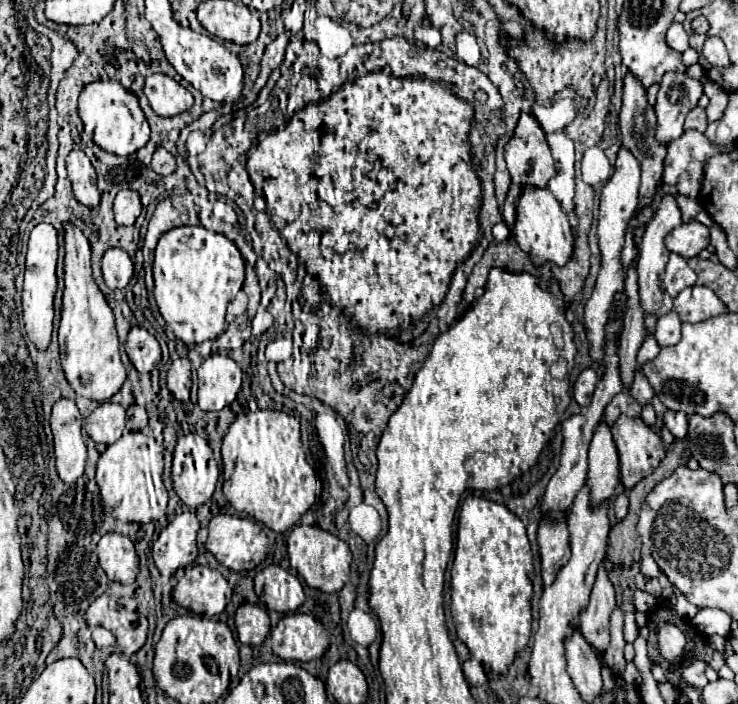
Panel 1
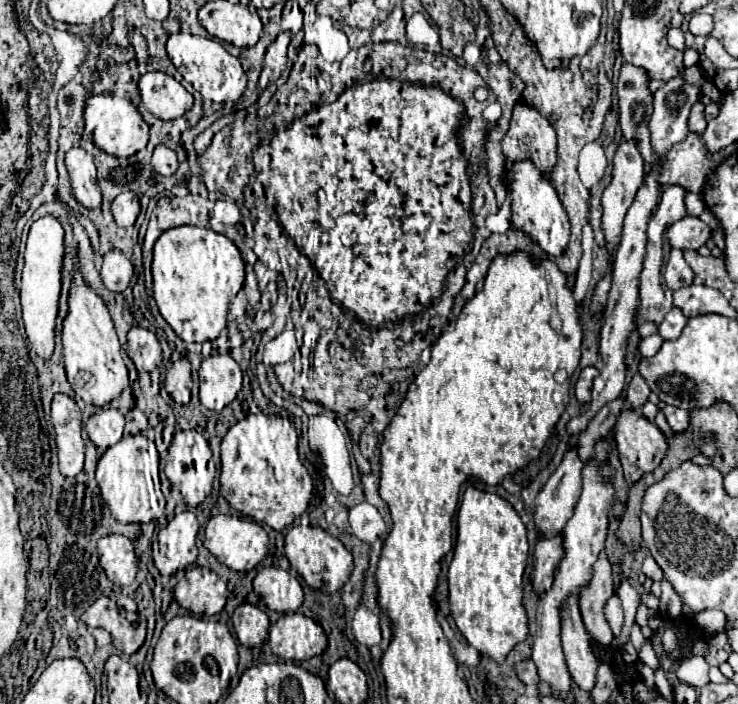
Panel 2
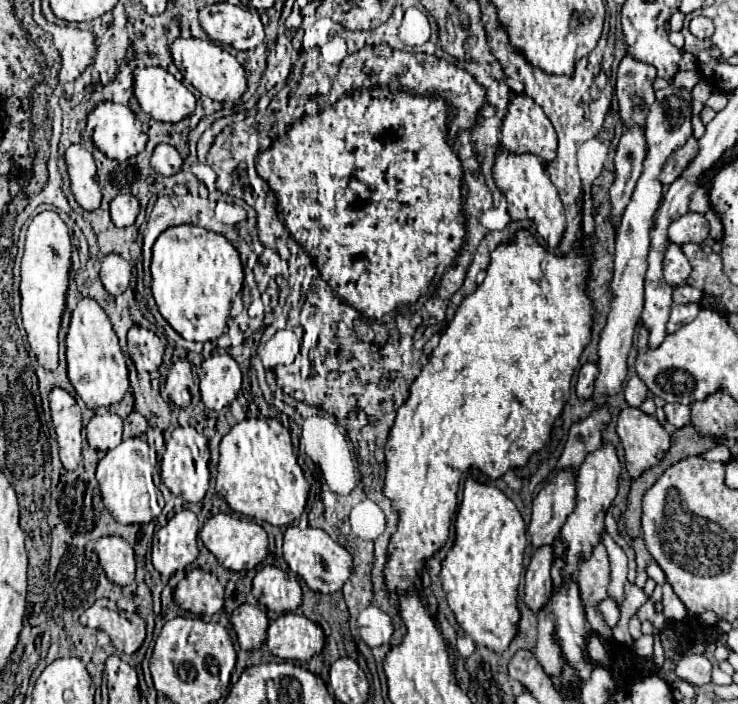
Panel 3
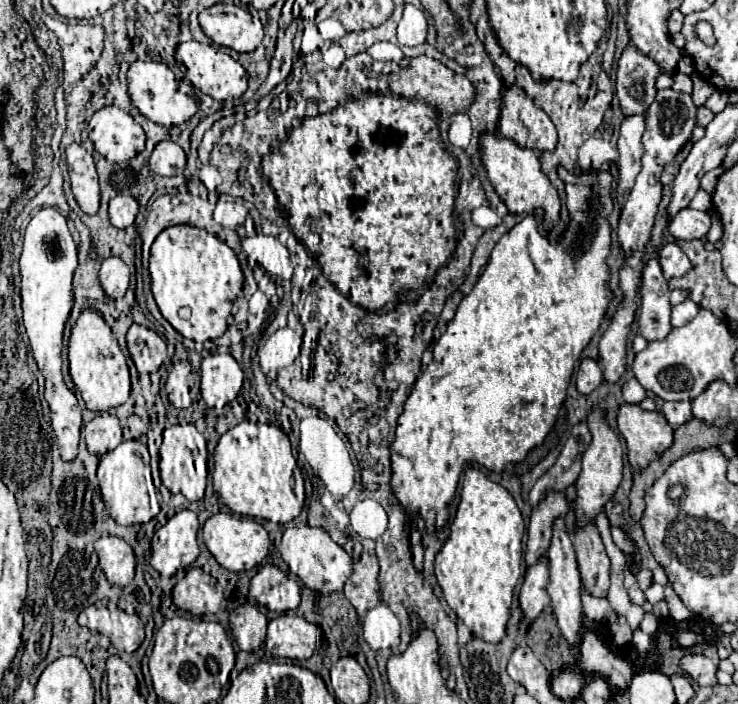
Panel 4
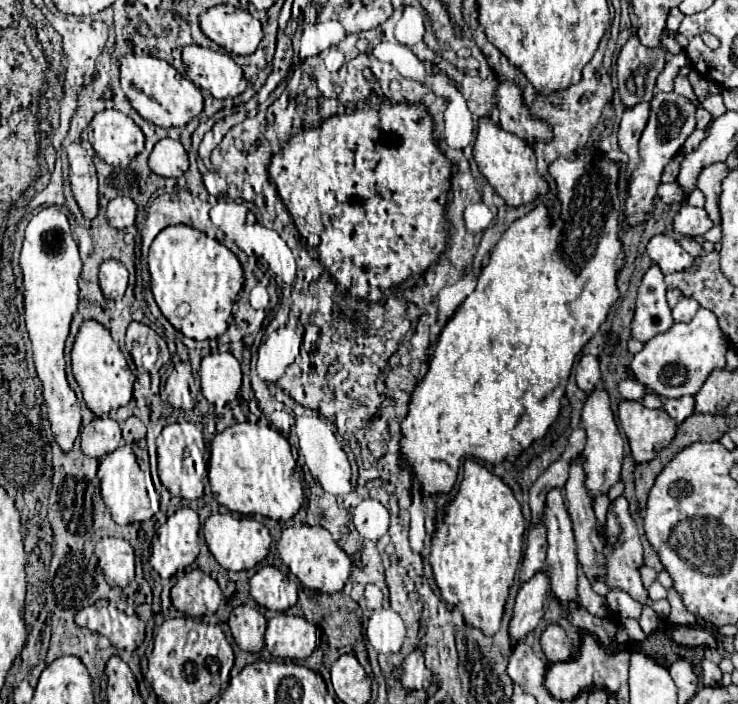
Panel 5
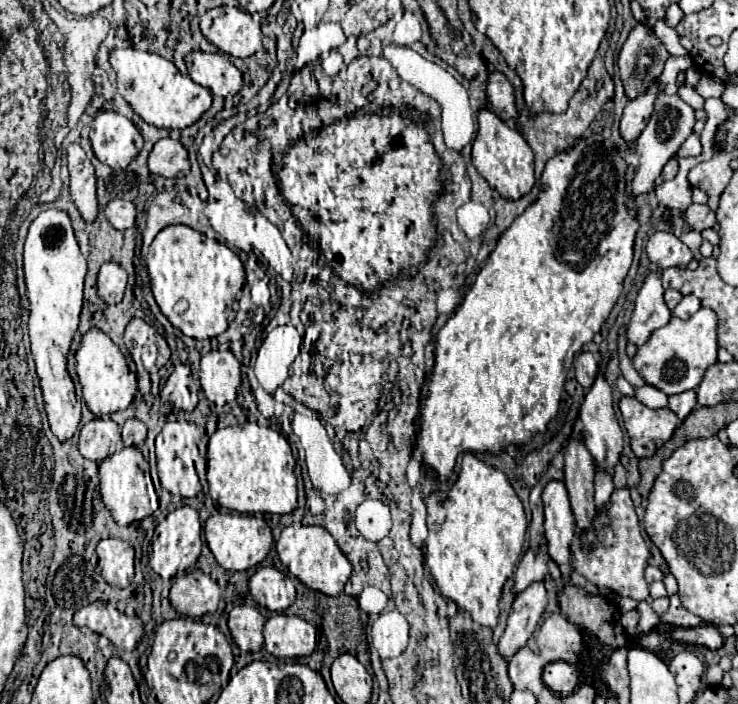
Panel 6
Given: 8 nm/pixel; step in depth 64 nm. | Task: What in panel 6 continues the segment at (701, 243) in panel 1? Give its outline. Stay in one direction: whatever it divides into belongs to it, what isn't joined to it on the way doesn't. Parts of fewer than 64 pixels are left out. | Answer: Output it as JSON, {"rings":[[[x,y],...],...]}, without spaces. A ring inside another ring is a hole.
{"rings":[[[690,204],[684,212],[684,222],[690,226],[690,230],[702,232],[716,224],[716,216],[706,204]]]}

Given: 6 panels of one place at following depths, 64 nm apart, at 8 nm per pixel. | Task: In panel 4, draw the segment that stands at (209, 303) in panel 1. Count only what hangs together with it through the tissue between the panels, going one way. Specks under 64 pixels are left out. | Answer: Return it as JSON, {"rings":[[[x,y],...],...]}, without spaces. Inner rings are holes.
{"rings":[[[188,224],[170,226],[156,238],[150,252],[152,294],[162,316],[184,338],[206,342],[220,338],[228,328],[232,302],[244,284],[244,274],[234,250],[218,236]],[[188,306],[192,316],[182,320],[178,310]]]}

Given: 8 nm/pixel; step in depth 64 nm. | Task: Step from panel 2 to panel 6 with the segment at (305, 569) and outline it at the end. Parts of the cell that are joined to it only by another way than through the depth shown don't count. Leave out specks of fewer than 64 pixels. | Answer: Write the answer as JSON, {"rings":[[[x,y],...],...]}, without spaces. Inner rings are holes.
{"rings":[[[294,524],[282,530],[282,536],[276,542],[276,552],[282,564],[308,588],[318,590],[328,596],[338,596],[344,590],[344,584],[350,578],[352,564],[336,546],[332,534],[322,526],[302,526]]]}

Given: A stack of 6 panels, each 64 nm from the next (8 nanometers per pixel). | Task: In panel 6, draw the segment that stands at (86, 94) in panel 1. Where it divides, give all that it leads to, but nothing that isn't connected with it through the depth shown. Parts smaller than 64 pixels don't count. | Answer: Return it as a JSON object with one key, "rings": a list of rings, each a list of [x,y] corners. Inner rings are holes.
{"rings":[[[100,112],[90,128],[96,158],[110,168],[126,168],[142,150],[144,138],[132,120],[118,112]]]}

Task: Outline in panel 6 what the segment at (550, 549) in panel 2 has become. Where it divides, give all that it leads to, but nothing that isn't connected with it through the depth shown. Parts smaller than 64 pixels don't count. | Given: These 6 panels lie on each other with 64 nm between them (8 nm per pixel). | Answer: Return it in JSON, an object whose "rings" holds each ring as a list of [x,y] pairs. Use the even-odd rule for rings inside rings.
{"rings":[[[532,582],[526,590],[522,590],[510,610],[510,618],[504,630],[504,636],[500,638],[500,654],[510,660],[518,648],[522,648],[528,638],[532,636],[538,620],[542,618],[546,610],[548,598],[546,598],[546,588],[544,582]]]}

